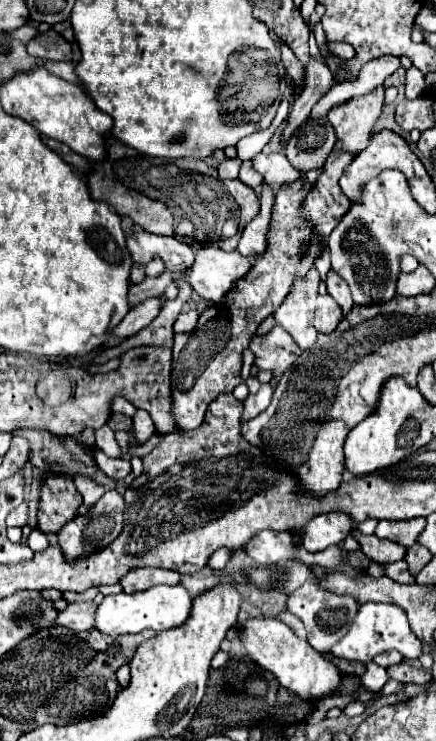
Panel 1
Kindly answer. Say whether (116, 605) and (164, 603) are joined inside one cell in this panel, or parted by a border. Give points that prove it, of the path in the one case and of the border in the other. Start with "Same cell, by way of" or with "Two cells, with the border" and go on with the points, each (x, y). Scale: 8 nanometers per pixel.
Same cell, by way of (141, 605)

